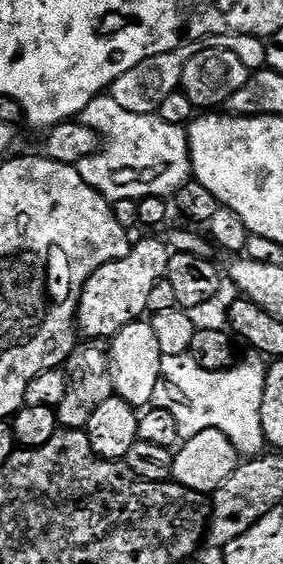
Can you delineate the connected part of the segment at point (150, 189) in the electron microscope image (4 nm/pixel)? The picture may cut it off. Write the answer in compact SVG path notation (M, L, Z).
M111 94L99 95L78 117L79 122L85 123L90 129L94 129L102 140L99 151L95 151L90 157L86 157L79 164L80 176L86 185L103 195L109 201L118 199L141 200L151 195L161 197L175 196L182 185L186 185L192 179L192 162L190 161L190 149L188 148L188 132L181 125L170 125L162 121L159 114L143 115L142 113L130 113L114 101Z

